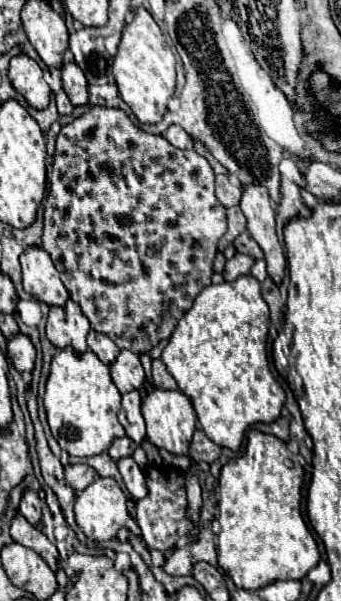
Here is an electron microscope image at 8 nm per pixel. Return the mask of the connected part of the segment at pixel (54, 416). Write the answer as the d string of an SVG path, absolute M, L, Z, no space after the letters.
M64 348L52 358L52 368L44 394L44 408L52 436L70 456L96 456L110 448L116 438L126 436L118 422L122 394L110 378L110 368L96 360L92 352L82 356Z

